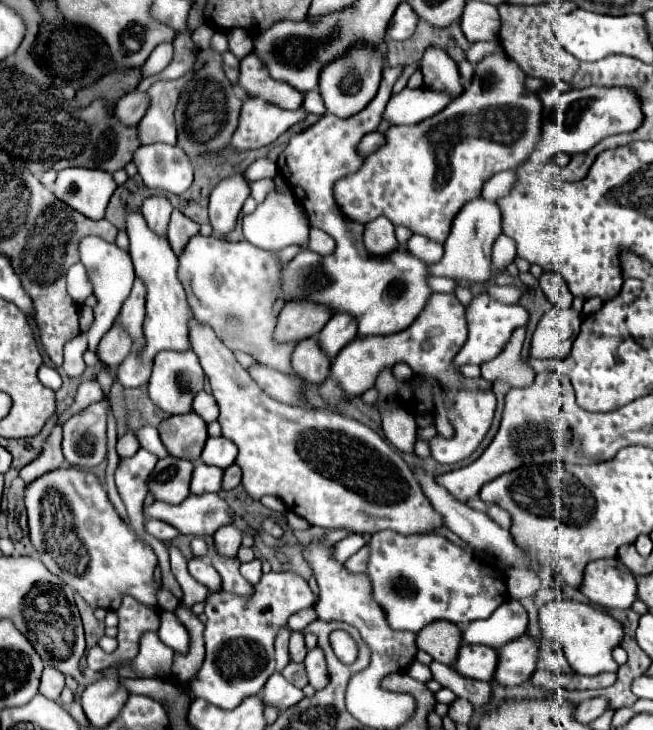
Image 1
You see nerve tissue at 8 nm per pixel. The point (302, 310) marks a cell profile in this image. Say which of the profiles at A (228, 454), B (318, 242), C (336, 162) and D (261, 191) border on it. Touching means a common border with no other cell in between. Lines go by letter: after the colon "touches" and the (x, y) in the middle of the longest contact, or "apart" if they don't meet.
A: apart
B: apart
C: touches (314, 304)
D: apart

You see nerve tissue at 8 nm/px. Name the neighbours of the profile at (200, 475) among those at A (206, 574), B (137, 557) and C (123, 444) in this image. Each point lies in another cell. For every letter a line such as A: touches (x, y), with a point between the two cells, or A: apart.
A: apart
B: apart
C: apart

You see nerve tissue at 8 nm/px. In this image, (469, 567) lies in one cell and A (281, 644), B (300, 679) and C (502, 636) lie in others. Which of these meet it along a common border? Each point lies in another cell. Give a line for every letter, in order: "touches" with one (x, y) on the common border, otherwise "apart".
A: apart
B: apart
C: touches (487, 617)

